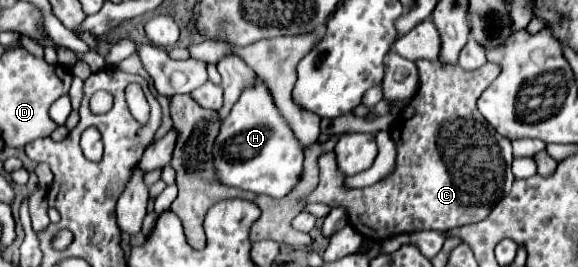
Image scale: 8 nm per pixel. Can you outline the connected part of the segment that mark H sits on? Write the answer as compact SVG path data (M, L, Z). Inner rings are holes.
M259 77L241 91L239 101L225 117L217 135L217 145L213 147L213 157L217 175L231 187L279 199L297 183L303 169L303 145L279 113L269 87Z

